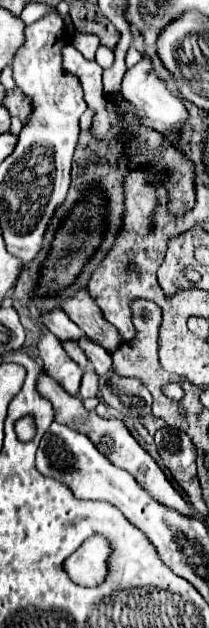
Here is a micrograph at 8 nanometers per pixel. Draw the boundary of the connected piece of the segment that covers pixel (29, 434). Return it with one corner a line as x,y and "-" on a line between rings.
24,416
18,420
18,438
24,442
28,442
35,436
35,423
32,416

